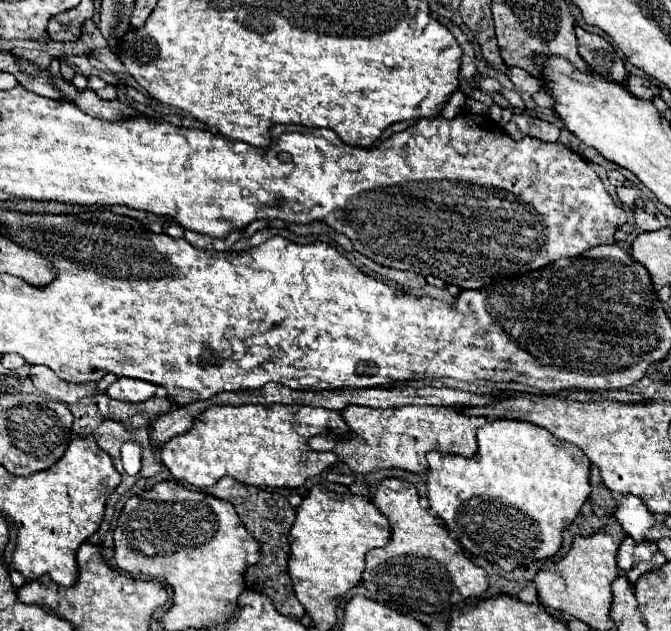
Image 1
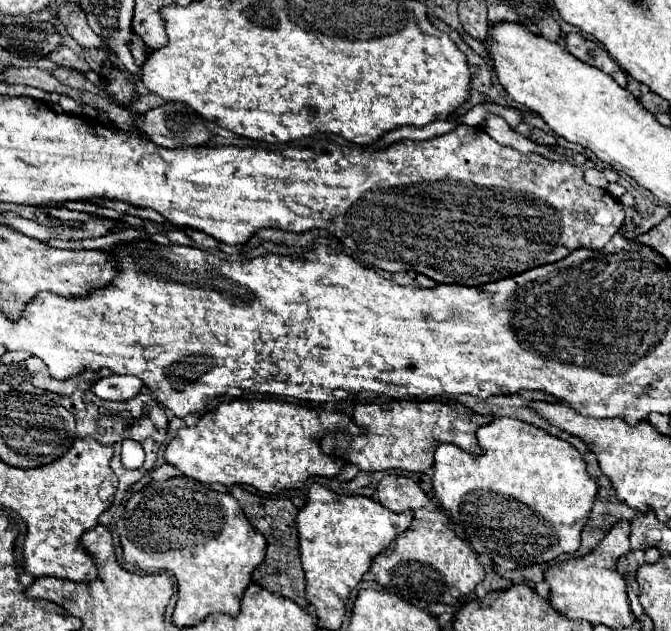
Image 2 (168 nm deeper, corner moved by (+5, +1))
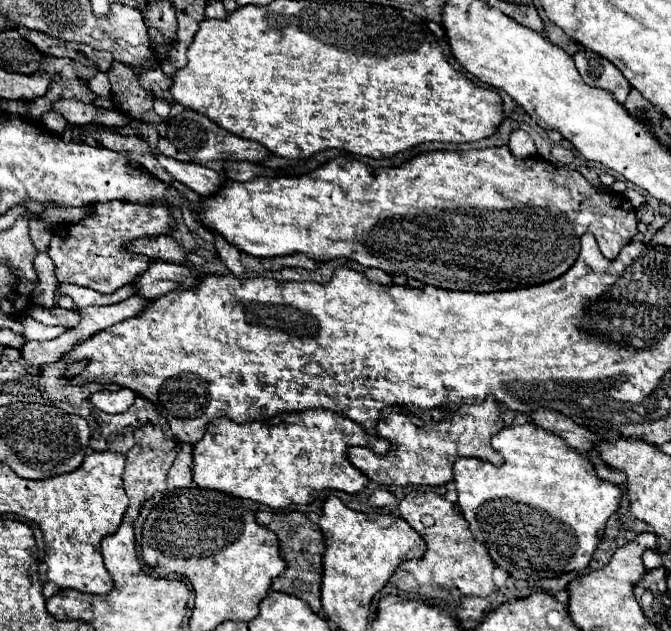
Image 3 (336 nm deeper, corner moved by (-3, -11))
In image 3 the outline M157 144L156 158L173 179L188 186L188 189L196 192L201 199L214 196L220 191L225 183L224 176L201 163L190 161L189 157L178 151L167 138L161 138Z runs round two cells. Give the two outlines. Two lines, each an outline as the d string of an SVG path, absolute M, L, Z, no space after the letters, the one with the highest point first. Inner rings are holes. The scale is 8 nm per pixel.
M167 138L160 139L157 143L158 151L160 151L160 154L164 154L164 156L174 158L175 160L189 163L190 159L185 155L185 153L182 153L182 151L178 151L176 149L176 146L170 142Z
M160 151L155 153L161 167L164 167L164 171L168 171L173 179L178 180L178 182L188 186L188 189L196 192L201 199L214 196L225 183L224 176L210 168L206 168L201 163L195 164L193 161L185 163L164 156L164 154L160 154Z

